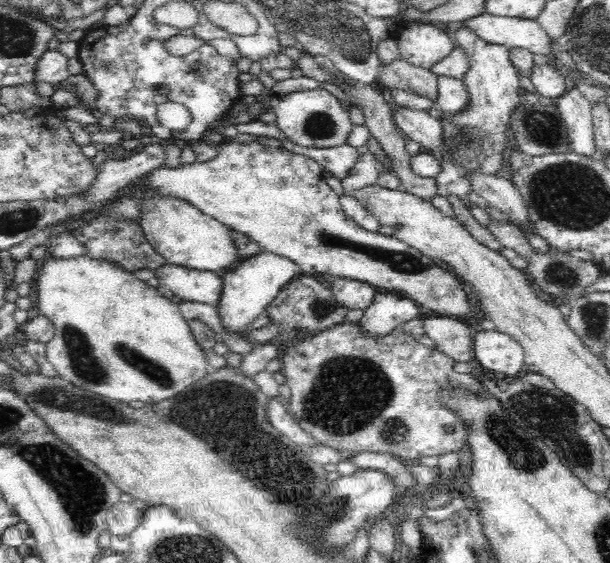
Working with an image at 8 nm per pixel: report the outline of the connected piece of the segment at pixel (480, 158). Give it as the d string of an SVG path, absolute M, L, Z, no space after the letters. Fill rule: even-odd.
M463 24L455 31L455 42L466 53L468 59L468 71L463 79L467 92L471 94L471 105L465 113L451 117L440 117L441 124L445 128L445 140L453 143L453 150L457 156L457 165L450 161L441 161L441 173L437 175L438 194L446 197L447 194L459 196L465 205L471 203L469 182L464 174L467 170L479 170L479 172L502 174L503 152L509 145L509 131L507 122L510 111L521 102L521 89L519 88L519 75L512 68L509 61L509 48L490 44L474 29ZM463 164L463 169L458 167Z

